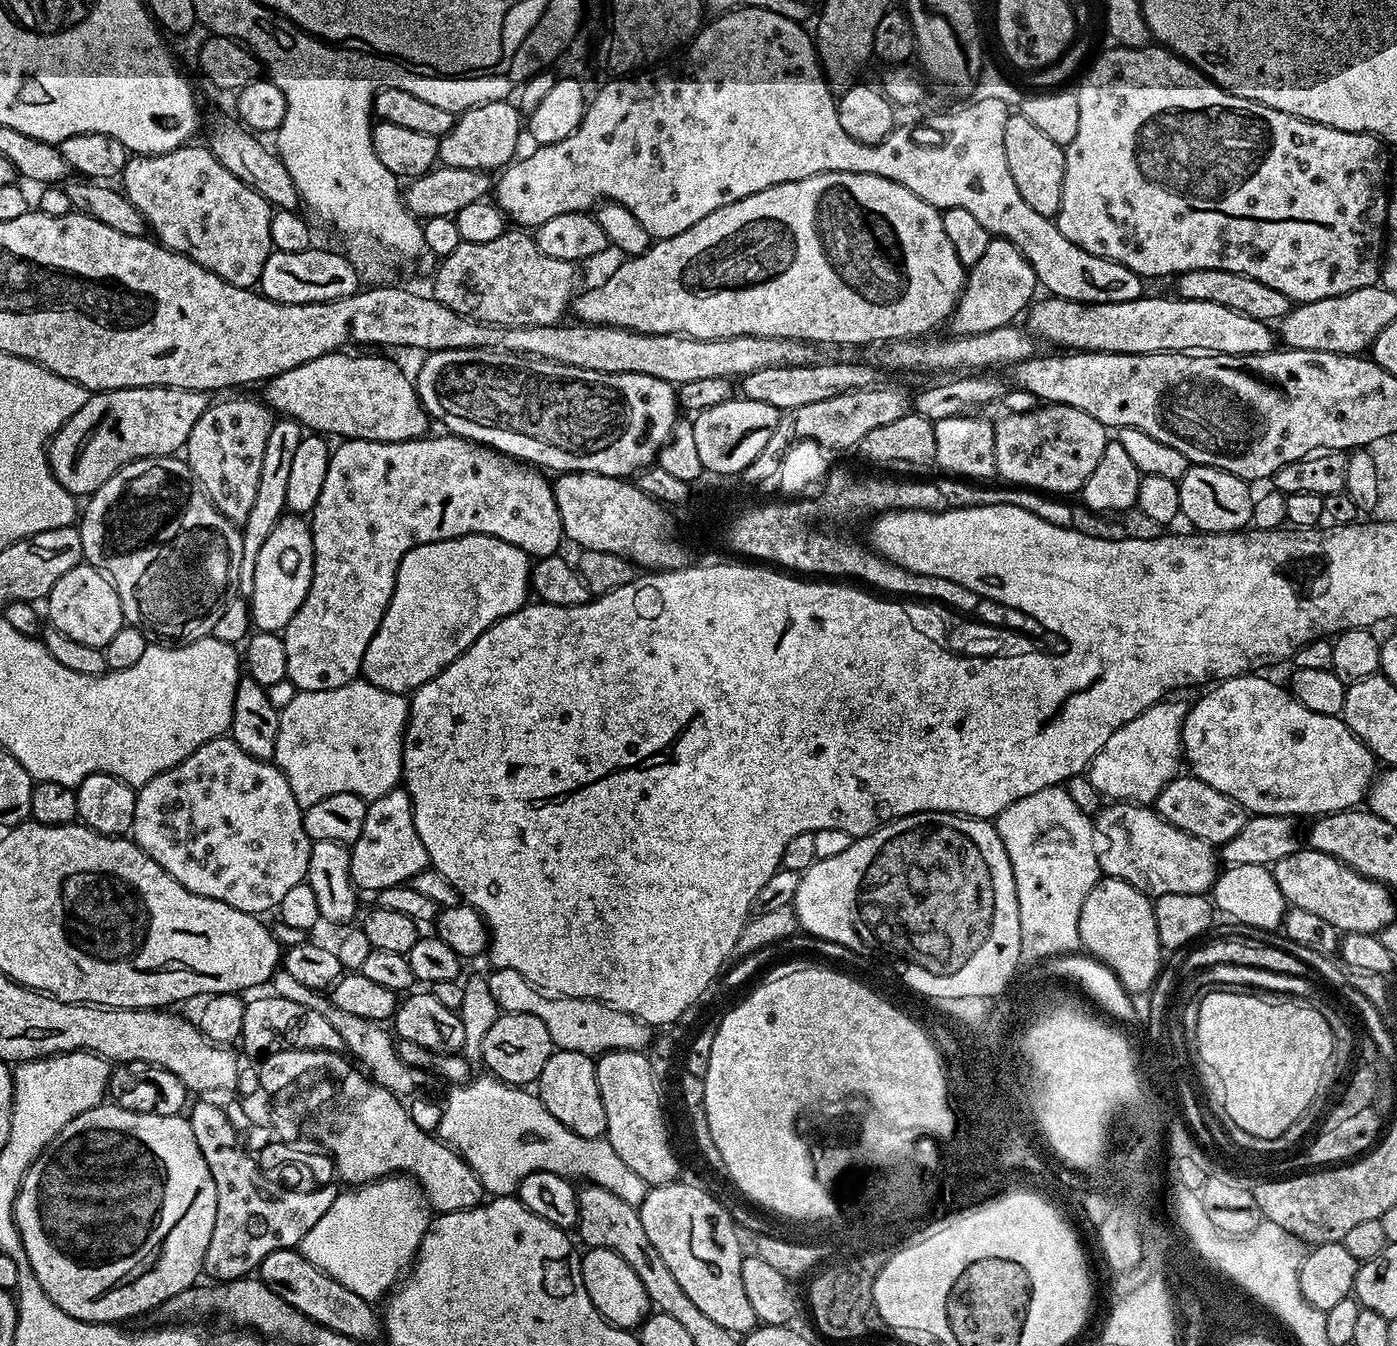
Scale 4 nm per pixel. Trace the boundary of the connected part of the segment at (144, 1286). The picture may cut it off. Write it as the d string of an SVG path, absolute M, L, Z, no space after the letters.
M111 1102L86 1110L86 1114L78 1114L74 1122L62 1126L62 1134L55 1136L42 1155L28 1167L16 1199L16 1225L18 1234L22 1234L22 1246L26 1246L27 1267L32 1267L29 1268L30 1275L36 1279L38 1286L42 1286L58 1310L66 1310L70 1318L95 1324L119 1325L143 1312L155 1313L161 1304L174 1298L174 1294L182 1294L182 1290L193 1287L204 1270L206 1246L210 1246L210 1234L214 1234L215 1213L214 1178L210 1178L210 1166L206 1166L206 1158L202 1158L202 1150L198 1150L198 1141L194 1138L194 1130L190 1130L188 1119L183 1115L138 1114Z

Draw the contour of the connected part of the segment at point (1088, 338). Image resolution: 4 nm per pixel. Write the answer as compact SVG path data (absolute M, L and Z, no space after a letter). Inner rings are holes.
M1145 294L1134 302L1106 302L1105 304L1083 304L1082 302L1074 302L1073 300L1058 300L1055 298L1037 299L1035 303L1027 309L1026 323L1027 331L1031 332L1037 338L1049 340L1052 344L1057 344L1060 350L1075 350L1078 352L1125 352L1126 354L1146 354L1147 352L1186 352L1189 354L1219 354L1221 356L1253 356L1254 354L1262 354L1263 352L1273 351L1272 336L1274 340L1274 332L1272 332L1267 323L1258 318L1246 318L1246 314L1238 314L1234 310L1230 310L1226 306L1218 306L1218 302L1190 302L1168 296L1151 296Z

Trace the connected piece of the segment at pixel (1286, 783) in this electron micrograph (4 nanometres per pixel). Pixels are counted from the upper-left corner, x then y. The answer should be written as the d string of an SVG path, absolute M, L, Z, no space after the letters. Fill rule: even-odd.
M1264 674L1235 676L1229 680L1219 681L1215 687L1216 689L1213 692L1206 693L1196 705L1193 703L1189 707L1184 719L1184 729L1182 730L1183 759L1186 761L1187 767L1188 764L1192 767L1189 768L1191 775L1196 776L1202 782L1206 782L1206 786L1214 786L1214 790L1234 798L1234 802L1238 802L1248 809L1249 813L1257 816L1274 814L1275 816L1290 816L1293 818L1301 818L1300 816L1319 818L1328 815L1330 812L1346 812L1355 809L1359 805L1356 803L1359 800L1361 803L1367 797L1368 788L1372 785L1372 781L1378 772L1378 761L1373 756L1372 751L1344 724L1340 716L1314 714L1314 710L1306 710L1306 706L1302 706L1302 702L1295 700L1291 691L1285 685L1283 688L1282 685L1267 680Z

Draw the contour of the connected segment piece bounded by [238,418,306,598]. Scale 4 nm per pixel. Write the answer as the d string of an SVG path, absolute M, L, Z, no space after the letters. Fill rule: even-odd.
M280 418L273 423L270 438L266 438L266 450L262 454L262 474L258 474L258 490L254 494L254 507L242 526L242 566L238 570L239 595L248 598L252 595L254 586L254 562L258 562L258 550L262 550L267 535L285 515L288 503L286 502L286 486L290 483L290 469L294 463L294 450L298 450L300 441L306 435L305 429L299 420Z

